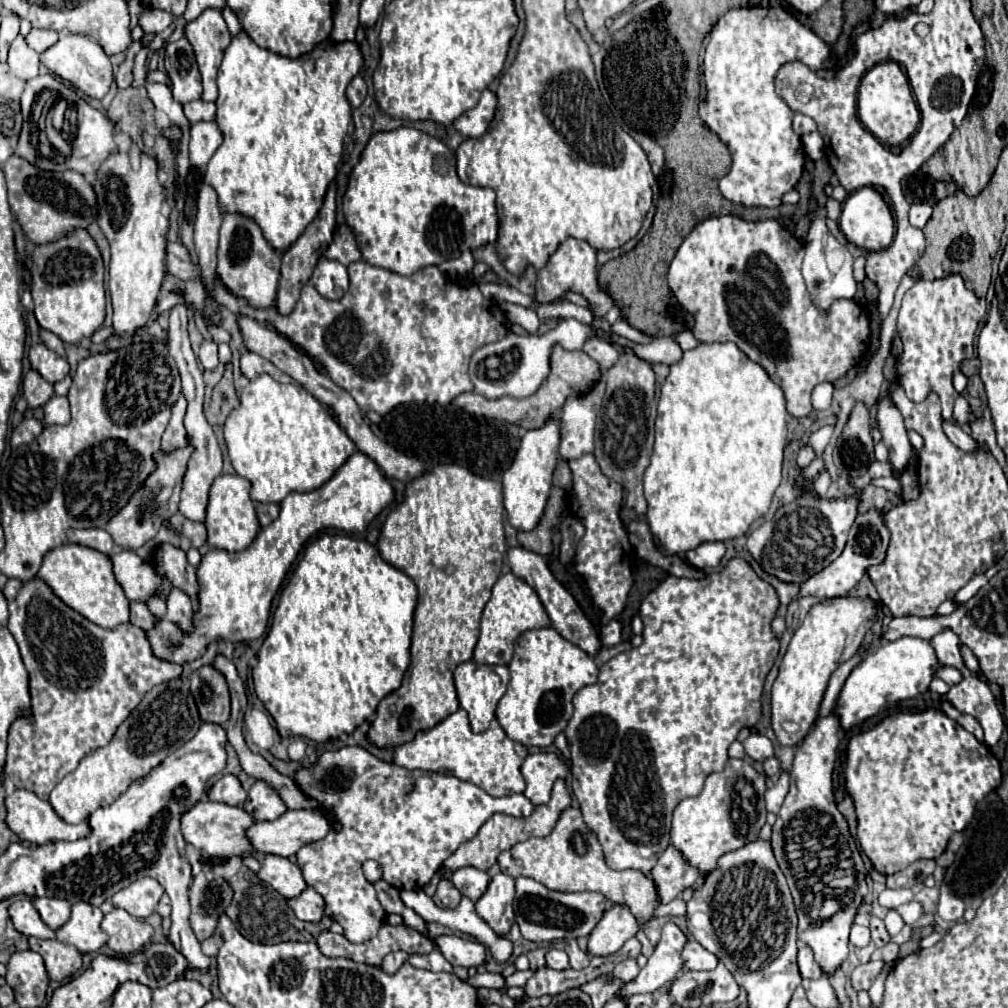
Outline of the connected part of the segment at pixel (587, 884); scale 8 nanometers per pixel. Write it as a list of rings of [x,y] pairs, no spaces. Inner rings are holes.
[[[566,808],[560,814],[556,828],[544,838],[530,838],[504,850],[498,856],[500,870],[512,878],[530,876],[536,882],[544,884],[550,890],[560,892],[600,892],[614,904],[626,904],[640,924],[646,924],[654,918],[654,910],[658,908],[658,888],[654,886],[652,876],[642,874],[640,870],[612,870],[604,860],[602,846],[598,836],[586,826],[582,820],[582,812],[578,808]]]

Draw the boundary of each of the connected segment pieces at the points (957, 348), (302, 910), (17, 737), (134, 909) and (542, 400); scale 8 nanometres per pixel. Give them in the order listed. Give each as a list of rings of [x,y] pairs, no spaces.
[[[948,274],[940,280],[916,280],[904,294],[898,314],[898,334],[902,340],[902,358],[898,358],[898,382],[912,402],[922,402],[932,390],[942,400],[944,420],[952,420],[956,390],[952,384],[958,364],[974,358],[974,334],[978,322],[986,316],[986,300],[964,286],[960,274]]]
[[[306,888],[298,898],[288,900],[288,904],[304,922],[320,922],[324,918],[324,902],[314,888]]]
[[[42,578],[26,582],[20,588],[16,600],[8,604],[8,610],[8,628],[20,648],[24,666],[30,672],[32,706],[28,712],[20,712],[10,726],[4,776],[12,780],[16,788],[32,790],[38,798],[48,800],[52,788],[66,774],[74,772],[86,754],[92,754],[94,750],[106,746],[110,738],[114,738],[118,726],[130,716],[138,702],[142,702],[144,694],[156,684],[178,678],[182,674],[182,666],[154,658],[146,632],[138,630],[134,624],[122,624],[116,630],[104,630],[86,620],[66,606]]]
[[[140,878],[126,886],[124,890],[116,892],[112,896],[112,902],[116,908],[126,910],[130,916],[144,920],[156,910],[162,894],[164,888],[154,878]]]
[[[554,346],[552,356],[550,356],[550,374],[546,382],[528,398],[498,398],[498,400],[488,400],[482,398],[476,392],[464,392],[456,396],[454,404],[462,406],[462,410],[474,414],[474,416],[486,416],[486,418],[498,418],[508,424],[522,424],[522,428],[538,428],[544,424],[544,420],[552,414],[558,414],[564,400],[568,396],[576,394],[586,394],[594,382],[600,378],[600,366],[594,362],[588,354],[580,352],[566,352],[562,346]]]

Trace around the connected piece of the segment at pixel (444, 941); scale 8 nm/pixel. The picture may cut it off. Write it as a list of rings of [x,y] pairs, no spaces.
[[[436,936],[434,944],[452,966],[480,966],[486,958],[486,948],[482,944],[458,936]]]

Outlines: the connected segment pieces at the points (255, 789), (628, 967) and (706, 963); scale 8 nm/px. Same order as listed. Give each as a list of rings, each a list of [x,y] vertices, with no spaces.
[[[256,780],[248,790],[244,810],[250,812],[256,820],[274,820],[286,812],[286,804],[270,784]]]
[[[622,960],[622,962],[618,962],[618,966],[614,968],[612,974],[618,976],[618,978],[622,978],[624,982],[630,982],[630,980],[636,978],[638,972],[640,972],[640,968],[638,968],[636,960]]]
[[[690,938],[688,944],[684,946],[682,958],[686,970],[714,970],[714,966],[718,964],[718,958],[704,946],[700,946],[694,938]]]

